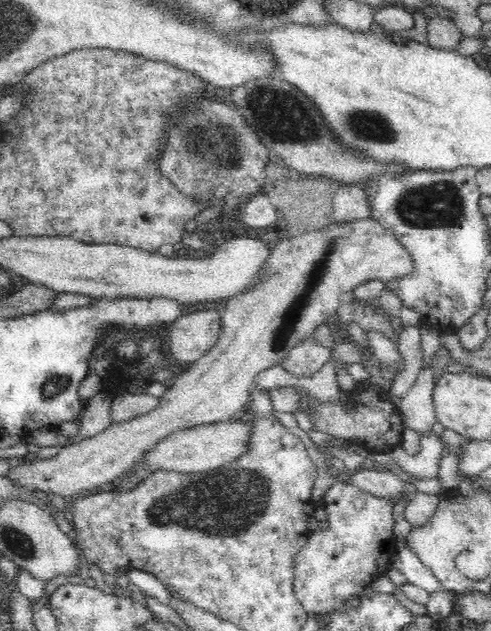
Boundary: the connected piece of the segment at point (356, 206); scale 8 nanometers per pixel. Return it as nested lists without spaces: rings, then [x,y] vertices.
[[[362,184],[344,185],[337,190],[337,194],[332,200],[333,222],[352,221],[355,219],[364,219],[371,216],[371,207],[367,193]]]

